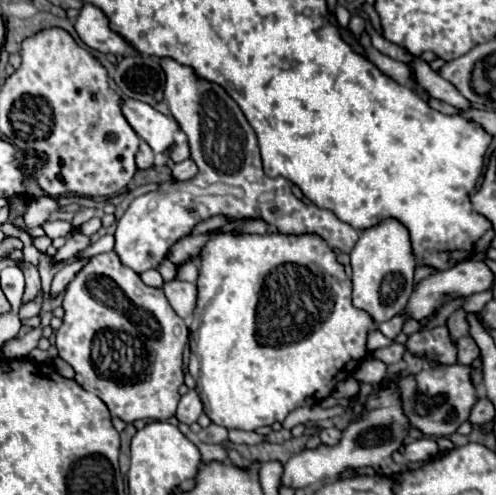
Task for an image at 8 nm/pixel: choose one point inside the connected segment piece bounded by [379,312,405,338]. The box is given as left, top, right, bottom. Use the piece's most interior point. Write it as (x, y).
(390, 329)

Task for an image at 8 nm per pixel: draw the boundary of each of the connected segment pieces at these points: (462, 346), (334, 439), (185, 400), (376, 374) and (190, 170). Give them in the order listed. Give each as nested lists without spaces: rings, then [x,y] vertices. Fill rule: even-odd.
[[[469,335],[461,337],[457,342],[457,347],[457,361],[463,365],[470,365],[480,354],[478,346]]]
[[[325,428],[325,430],[321,430],[319,438],[321,438],[321,444],[335,446],[341,440],[341,432],[337,428]]]
[[[189,390],[185,396],[181,396],[175,416],[177,416],[179,422],[193,424],[193,422],[197,422],[197,418],[201,416],[201,412],[203,412],[203,404],[201,404],[197,392],[195,390]]]
[[[373,360],[373,362],[361,362],[353,374],[359,382],[379,382],[383,376],[385,376],[385,364],[379,362],[379,360]]]
[[[183,160],[179,164],[173,164],[171,166],[171,178],[175,182],[181,182],[181,180],[189,180],[197,174],[197,166],[193,164],[193,160]]]

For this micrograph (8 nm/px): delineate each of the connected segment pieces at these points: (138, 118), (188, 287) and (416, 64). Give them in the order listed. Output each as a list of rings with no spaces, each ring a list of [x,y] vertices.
[[[129,98],[123,100],[123,112],[133,130],[153,148],[155,154],[167,152],[173,146],[173,136],[179,126],[171,116],[165,116],[153,106]]]
[[[167,282],[163,284],[163,290],[167,294],[167,300],[171,308],[181,316],[181,318],[191,318],[197,306],[197,284],[191,282]]]
[[[415,58],[411,62],[411,68],[415,70],[415,80],[417,80],[419,88],[425,90],[429,96],[439,98],[439,100],[443,100],[443,102],[447,102],[447,104],[451,104],[451,106],[455,106],[457,110],[463,110],[463,112],[471,108],[471,102],[467,98],[463,98],[451,82],[443,80],[437,72],[433,72],[431,66],[425,60]]]

